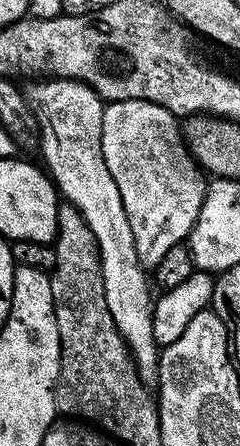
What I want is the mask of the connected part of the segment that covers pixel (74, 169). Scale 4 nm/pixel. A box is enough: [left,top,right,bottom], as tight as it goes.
[23,76,159,383]

